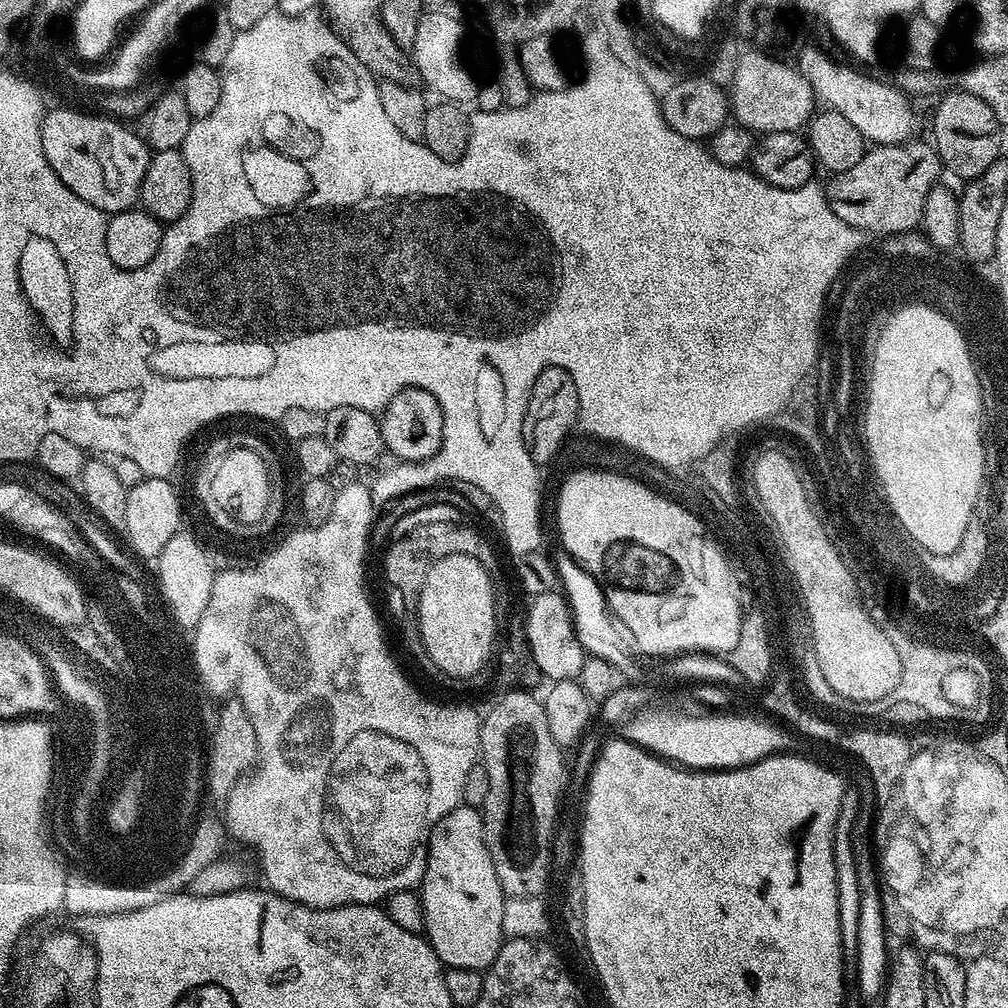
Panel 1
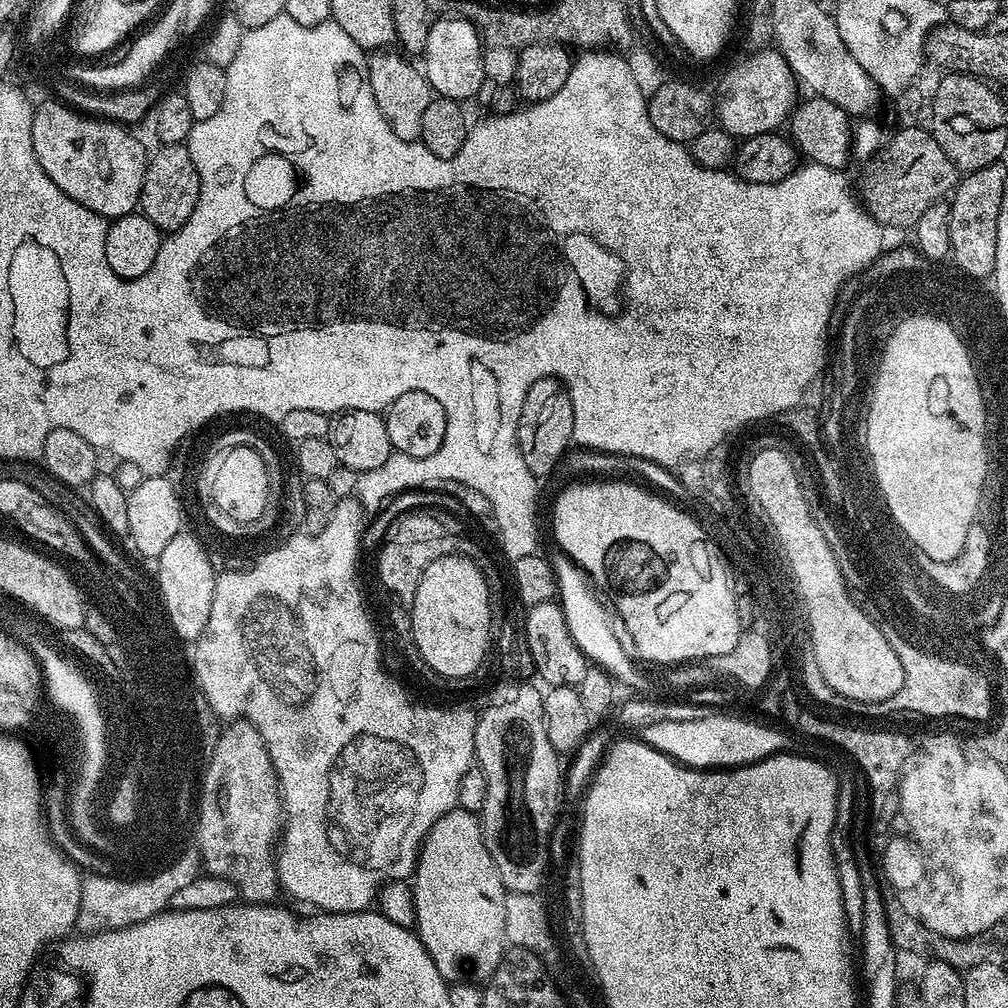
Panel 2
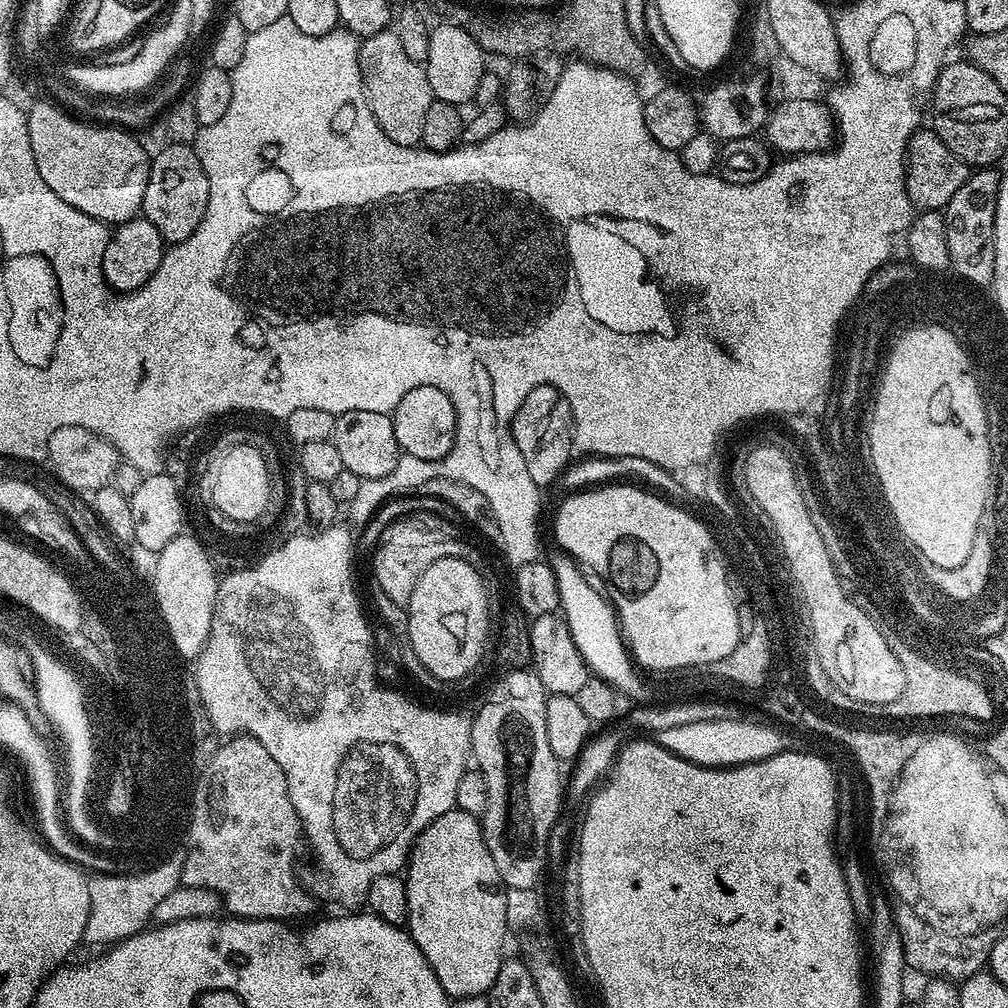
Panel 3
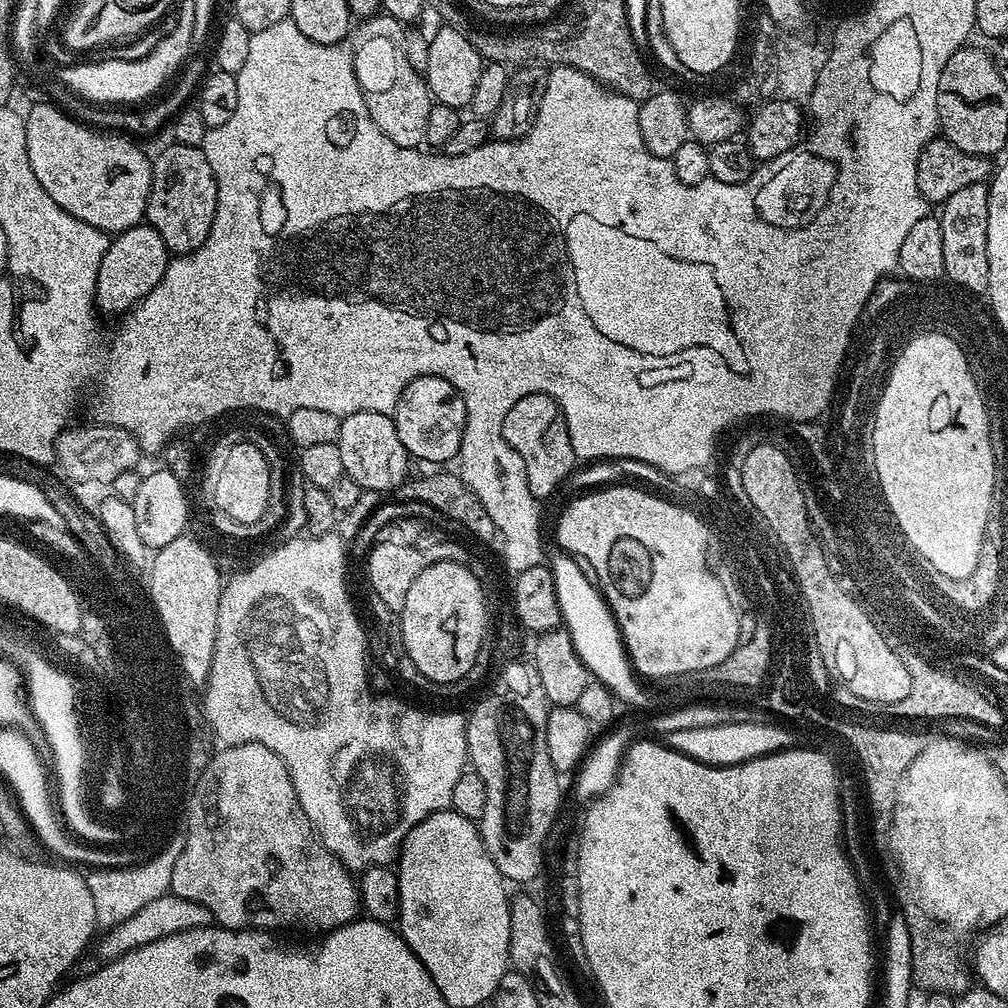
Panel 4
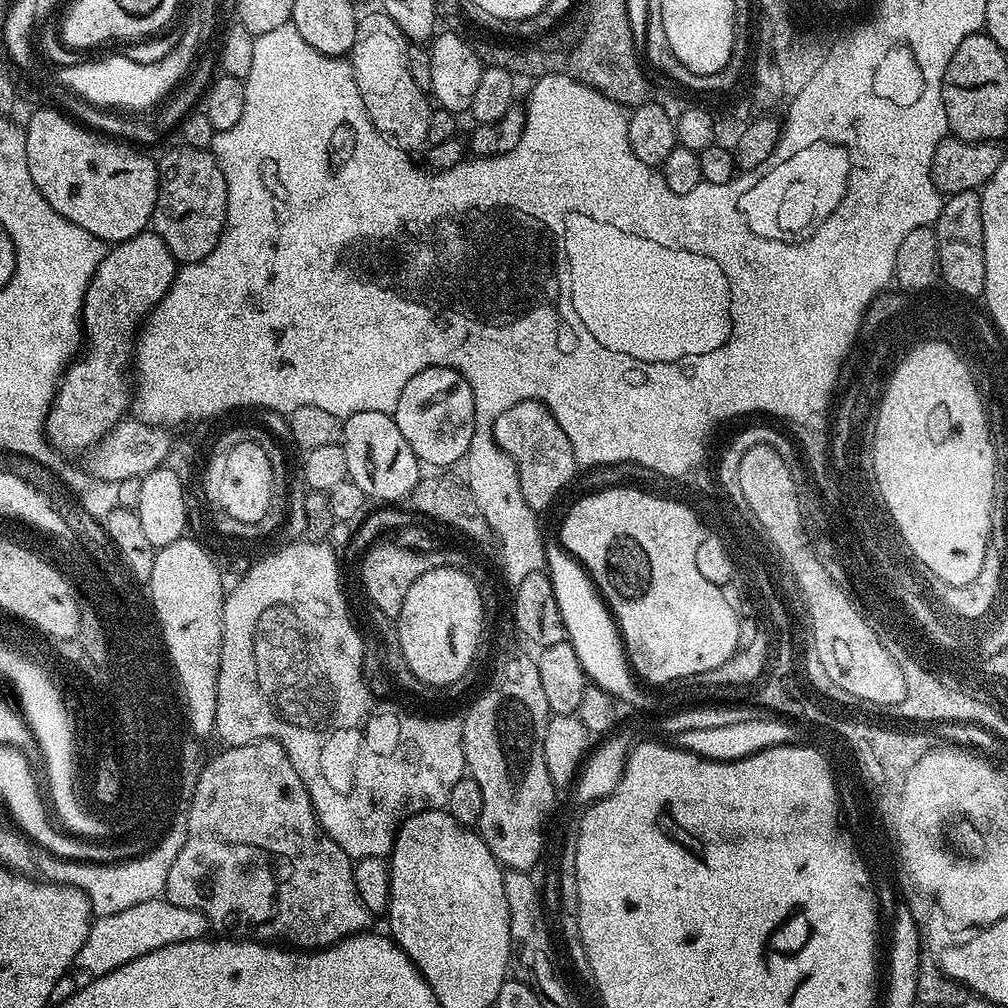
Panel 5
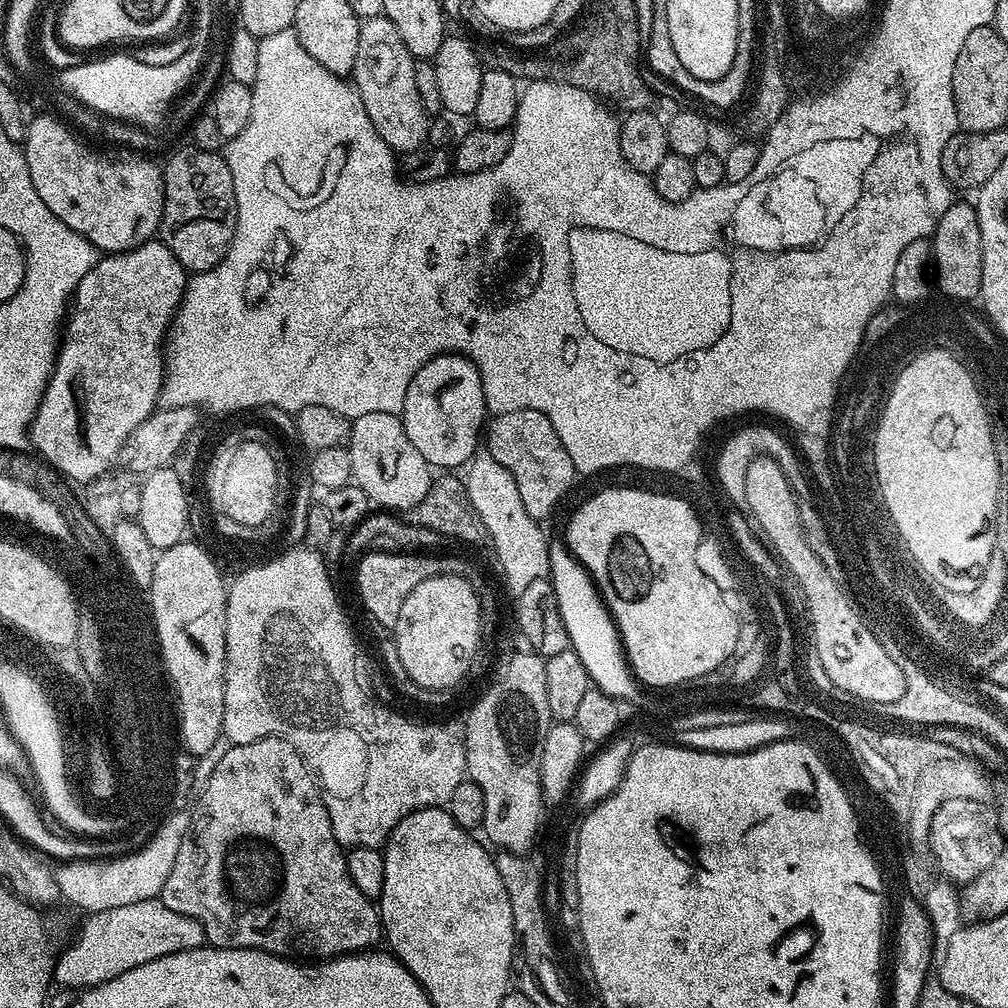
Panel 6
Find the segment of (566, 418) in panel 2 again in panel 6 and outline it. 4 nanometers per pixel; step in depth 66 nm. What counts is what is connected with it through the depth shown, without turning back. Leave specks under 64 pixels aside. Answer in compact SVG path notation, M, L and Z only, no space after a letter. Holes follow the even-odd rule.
M529 408L495 413L486 424L486 444L487 440L488 455L494 462L510 470L526 514L530 514L532 520L544 522L567 497L573 466L570 454L566 446L562 446L562 438L558 438L550 418Z

